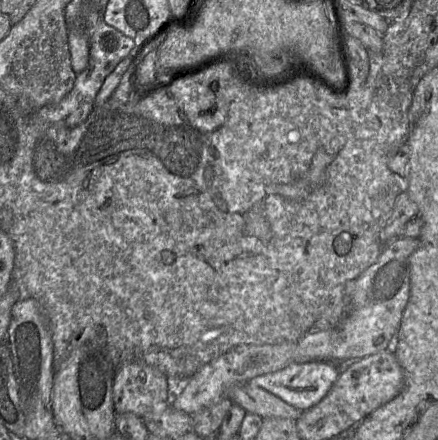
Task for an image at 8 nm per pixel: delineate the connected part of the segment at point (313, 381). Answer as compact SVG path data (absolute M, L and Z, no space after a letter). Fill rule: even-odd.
M311 361L291 364L284 369L258 375L247 381L250 385L261 387L300 411L318 404L329 392L341 372L339 362Z

